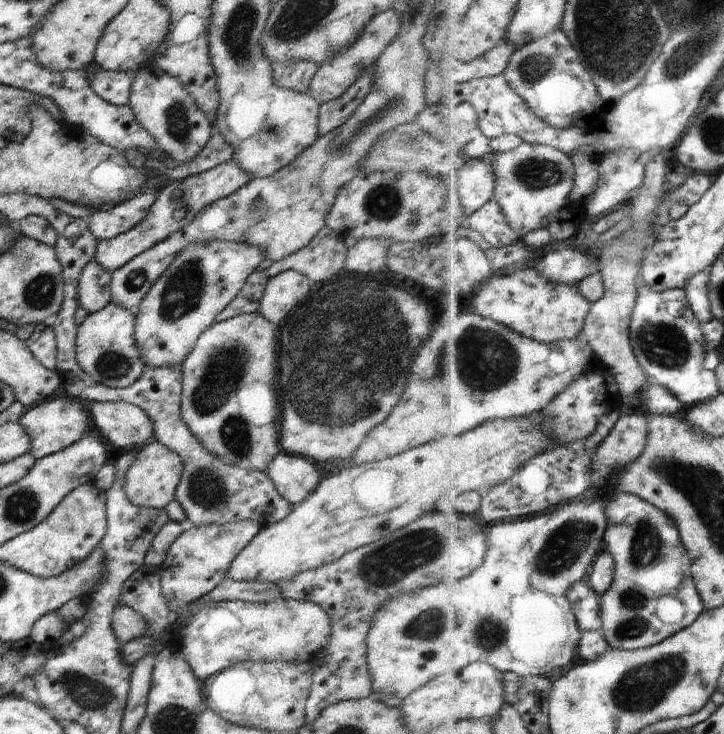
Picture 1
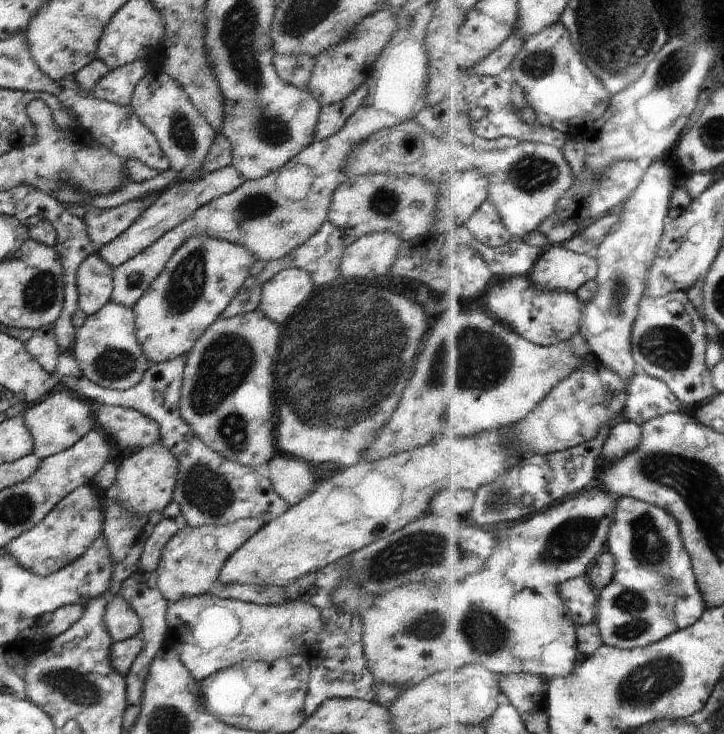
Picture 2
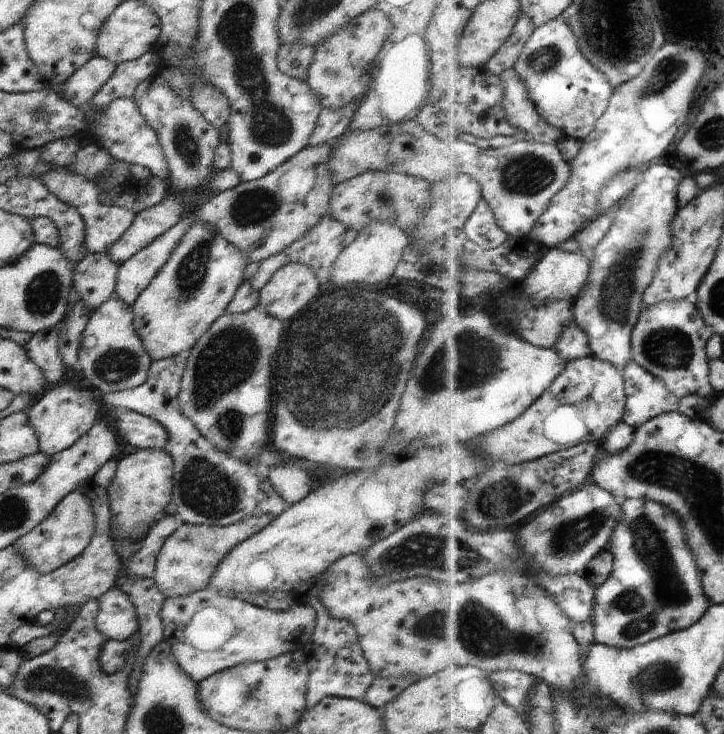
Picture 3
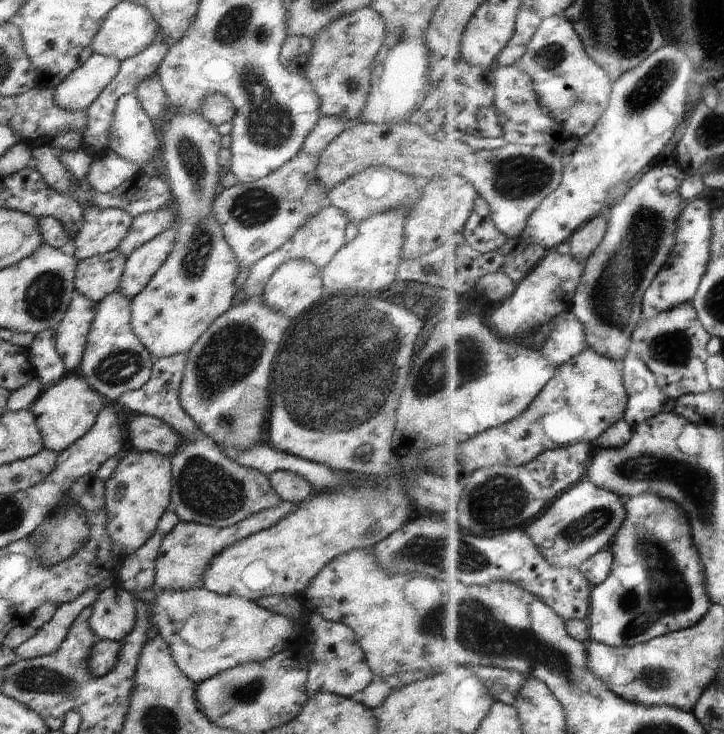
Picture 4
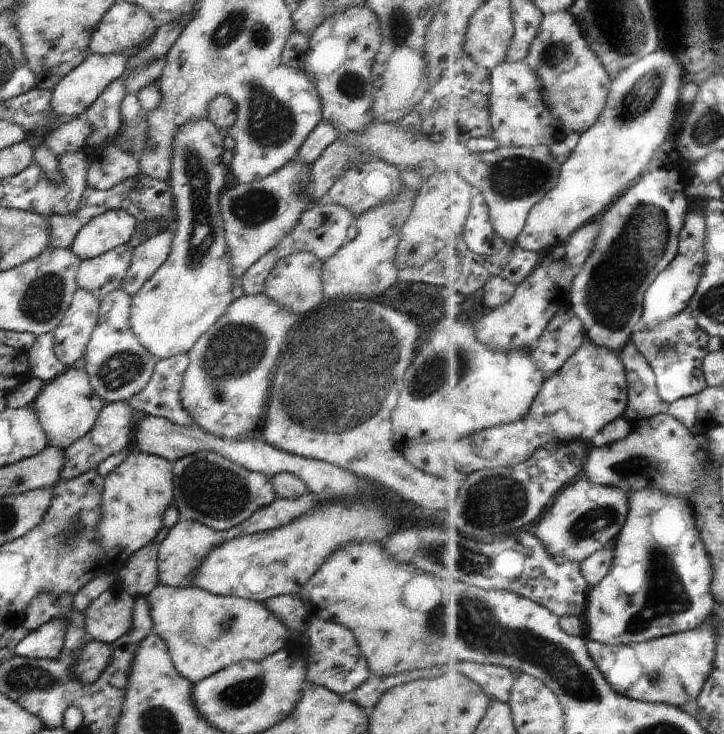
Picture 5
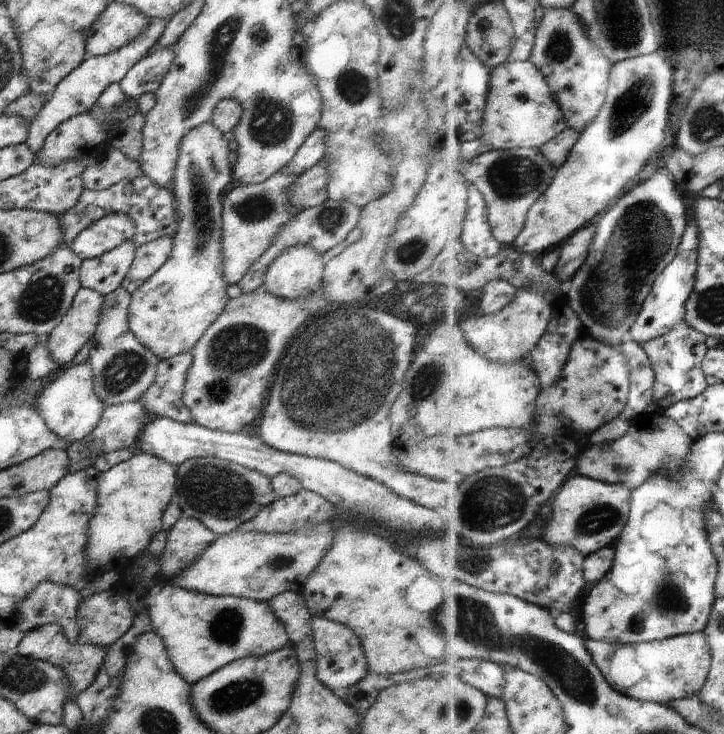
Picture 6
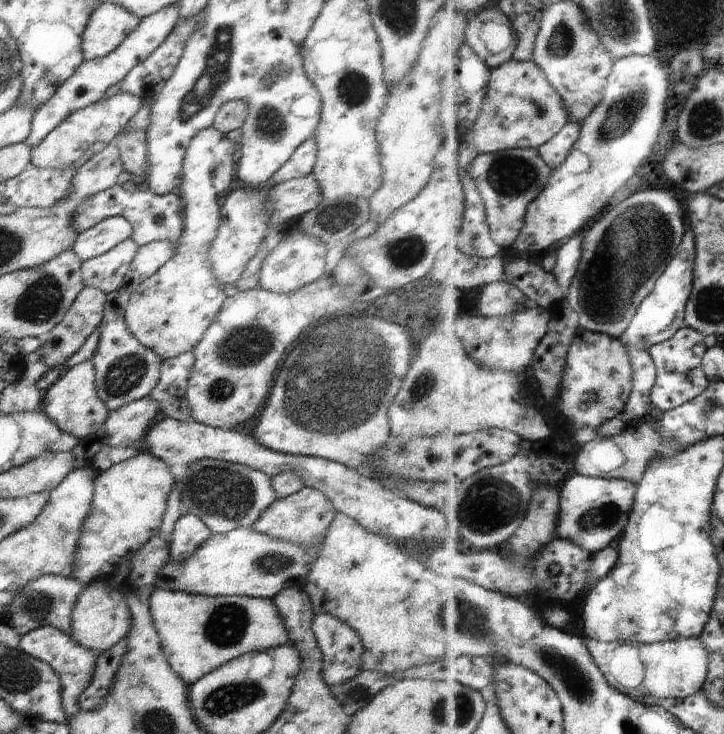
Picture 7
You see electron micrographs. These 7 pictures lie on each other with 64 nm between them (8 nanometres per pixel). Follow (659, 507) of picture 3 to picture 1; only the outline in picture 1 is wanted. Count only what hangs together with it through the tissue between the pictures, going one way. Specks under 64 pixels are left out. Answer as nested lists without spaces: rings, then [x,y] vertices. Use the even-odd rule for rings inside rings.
[[[616,492],[617,496],[607,504],[607,528],[605,532],[606,548],[615,560],[614,581],[611,588],[600,596],[601,620],[603,620],[603,633],[608,644],[615,650],[637,650],[661,644],[679,630],[691,626],[703,614],[706,605],[702,596],[699,596],[695,586],[694,573],[690,553],[683,544],[678,524],[663,509],[657,508],[651,502],[639,498],[631,492]],[[665,598],[677,598],[685,608],[685,616],[681,622],[665,622],[657,614],[657,604]]]

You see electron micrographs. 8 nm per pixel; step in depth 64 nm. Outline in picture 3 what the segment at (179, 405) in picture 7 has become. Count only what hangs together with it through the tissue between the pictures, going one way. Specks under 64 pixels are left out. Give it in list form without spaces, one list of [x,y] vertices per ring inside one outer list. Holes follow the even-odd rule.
[[[188,351],[163,360],[152,361],[147,378],[135,388],[101,394],[91,389],[102,404],[137,412],[155,419],[167,432],[163,450],[173,462],[170,504],[180,524],[223,527],[254,516],[274,516],[289,508],[289,504],[277,496],[269,481],[250,463],[229,458],[225,452],[215,450],[193,426],[191,420],[179,412],[177,393]]]

